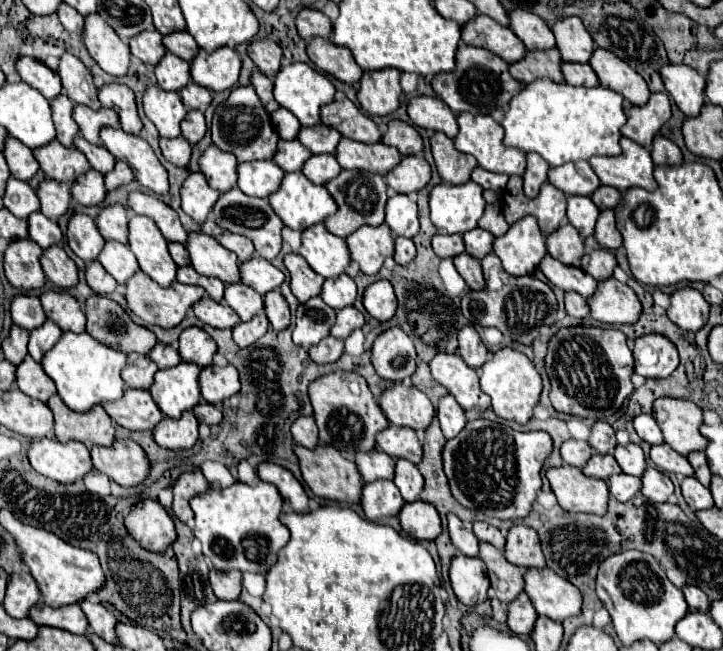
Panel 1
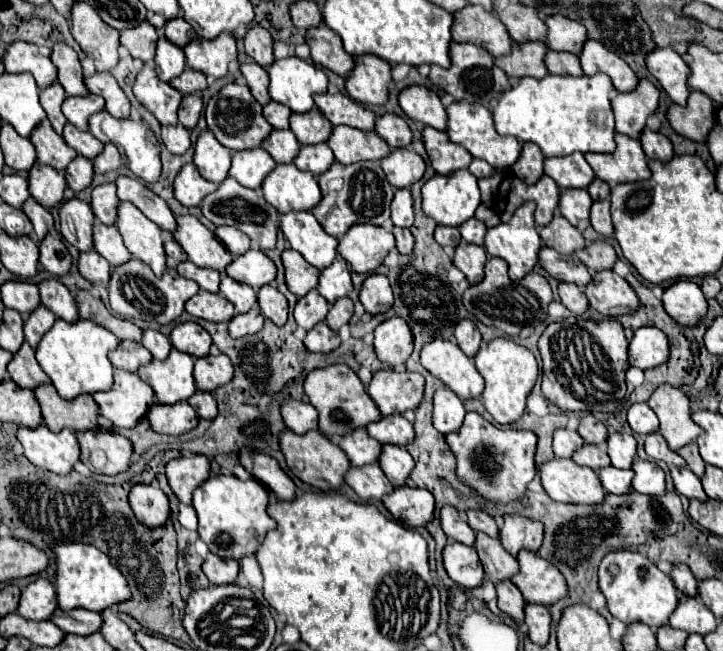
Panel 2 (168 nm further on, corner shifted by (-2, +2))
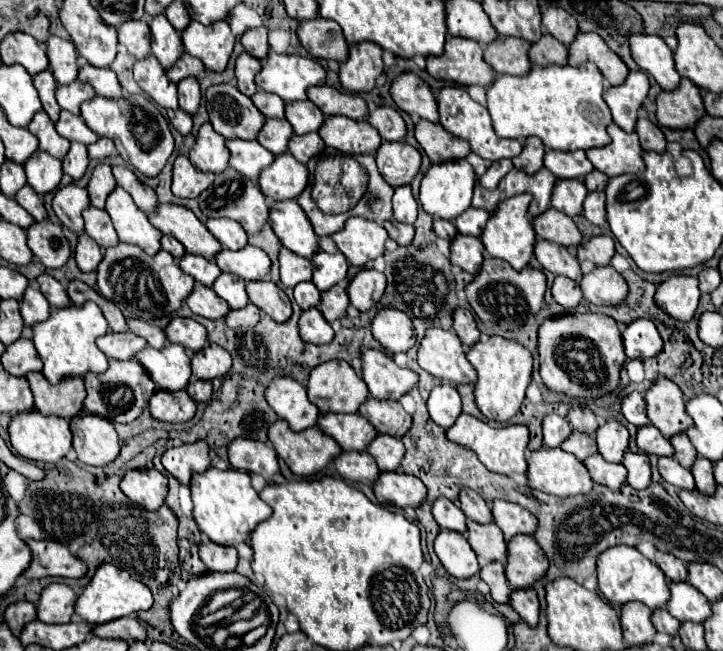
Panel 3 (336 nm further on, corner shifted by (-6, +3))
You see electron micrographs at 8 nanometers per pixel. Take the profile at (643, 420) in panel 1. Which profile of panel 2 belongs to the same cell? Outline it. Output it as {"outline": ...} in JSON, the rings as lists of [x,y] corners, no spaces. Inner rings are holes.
{"outline":[[[634,404],[628,410],[628,424],[634,432],[638,432],[642,436],[658,432],[658,426],[660,426],[656,414],[652,412],[652,408],[648,404]]]}

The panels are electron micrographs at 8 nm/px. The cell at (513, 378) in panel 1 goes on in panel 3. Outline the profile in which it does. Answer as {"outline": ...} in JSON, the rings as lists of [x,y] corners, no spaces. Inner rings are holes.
{"outline":[[[492,335],[486,343],[478,341],[474,343],[468,353],[468,361],[476,369],[476,387],[474,387],[474,399],[478,409],[486,419],[494,421],[508,421],[514,417],[524,401],[524,391],[532,379],[532,355],[526,347],[512,339],[504,339],[500,335]]]}

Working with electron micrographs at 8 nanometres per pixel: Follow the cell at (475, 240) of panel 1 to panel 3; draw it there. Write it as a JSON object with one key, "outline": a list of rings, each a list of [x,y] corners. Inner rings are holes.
{"outline":[[[468,207],[468,211],[464,211],[460,217],[456,217],[456,229],[464,235],[474,235],[480,237],[486,221],[488,221],[488,213],[484,209],[476,209],[476,207]]]}

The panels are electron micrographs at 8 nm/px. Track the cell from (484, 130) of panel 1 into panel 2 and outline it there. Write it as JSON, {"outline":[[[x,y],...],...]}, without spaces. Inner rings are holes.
{"outline":[[[452,102],[448,108],[448,138],[460,146],[464,146],[474,158],[486,160],[494,168],[512,168],[520,158],[522,144],[512,136],[500,136],[492,124],[492,112],[482,104],[470,102]]]}

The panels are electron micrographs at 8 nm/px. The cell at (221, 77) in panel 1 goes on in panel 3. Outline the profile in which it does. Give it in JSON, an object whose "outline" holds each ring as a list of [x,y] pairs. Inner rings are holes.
{"outline":[[[192,21],[180,35],[190,55],[198,57],[212,71],[224,71],[234,49],[234,33],[226,21],[212,23],[212,27]]]}

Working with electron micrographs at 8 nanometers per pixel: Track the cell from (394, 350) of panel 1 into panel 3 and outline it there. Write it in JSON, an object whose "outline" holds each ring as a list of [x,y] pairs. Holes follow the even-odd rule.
{"outline":[[[382,307],[376,313],[372,319],[372,335],[390,353],[408,351],[416,343],[412,321],[394,307]]]}

